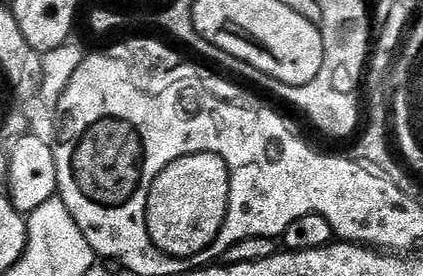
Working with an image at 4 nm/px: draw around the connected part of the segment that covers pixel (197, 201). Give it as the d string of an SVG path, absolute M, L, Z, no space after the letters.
M202 152L186 155L185 158L177 158L176 162L171 162L154 179L147 199L147 229L155 248L167 256L183 260L194 259L199 254L204 255L223 228L230 198L231 174L228 164L220 155Z

